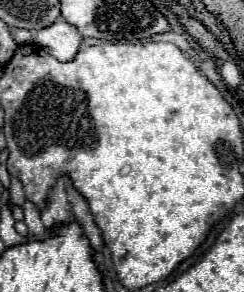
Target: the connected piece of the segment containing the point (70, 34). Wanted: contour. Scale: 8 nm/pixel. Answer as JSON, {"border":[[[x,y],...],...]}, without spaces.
{"border":[[[54,21],[52,25],[36,33],[36,45],[44,47],[58,61],[74,59],[76,51],[80,49],[80,43],[82,35],[76,31],[76,27],[64,21]]]}

